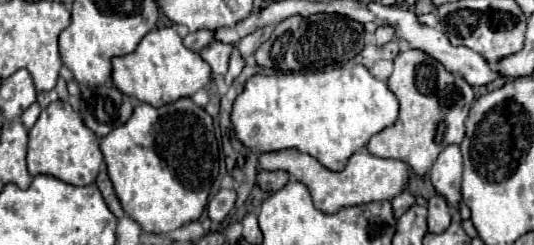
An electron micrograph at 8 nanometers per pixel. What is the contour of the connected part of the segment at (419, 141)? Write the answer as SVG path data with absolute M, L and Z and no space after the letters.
M409 49L395 57L395 71L389 77L387 87L399 99L399 117L391 127L373 135L365 147L377 157L403 159L417 175L423 175L447 145L459 145L463 141L463 123L475 97L473 87L421 49Z

